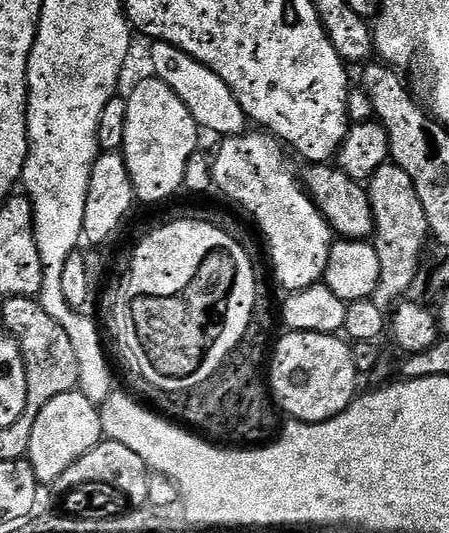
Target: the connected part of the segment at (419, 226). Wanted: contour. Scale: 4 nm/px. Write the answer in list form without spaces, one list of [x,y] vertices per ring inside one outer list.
[[[391,162],[378,166],[375,174],[366,182],[366,187],[372,206],[374,243],[380,263],[379,284],[370,299],[376,303],[378,310],[388,314],[411,290],[412,283],[420,272],[420,259],[424,256],[424,247],[430,243],[430,233],[426,222],[426,210],[422,210],[418,190],[414,190],[414,182],[410,182],[410,174],[406,174],[406,170]]]

